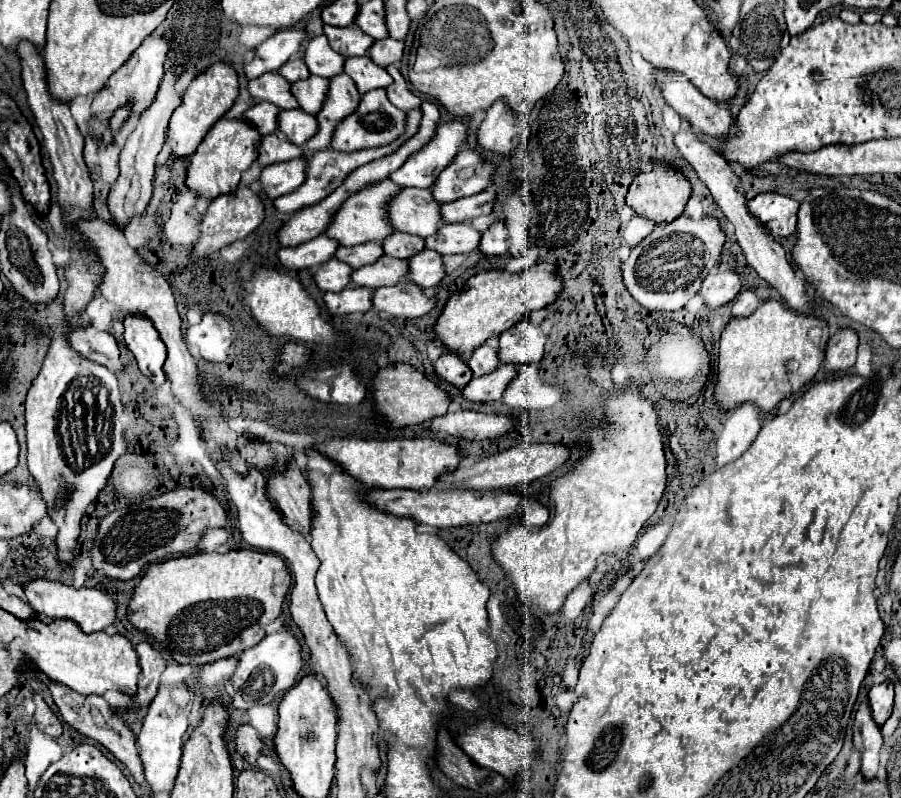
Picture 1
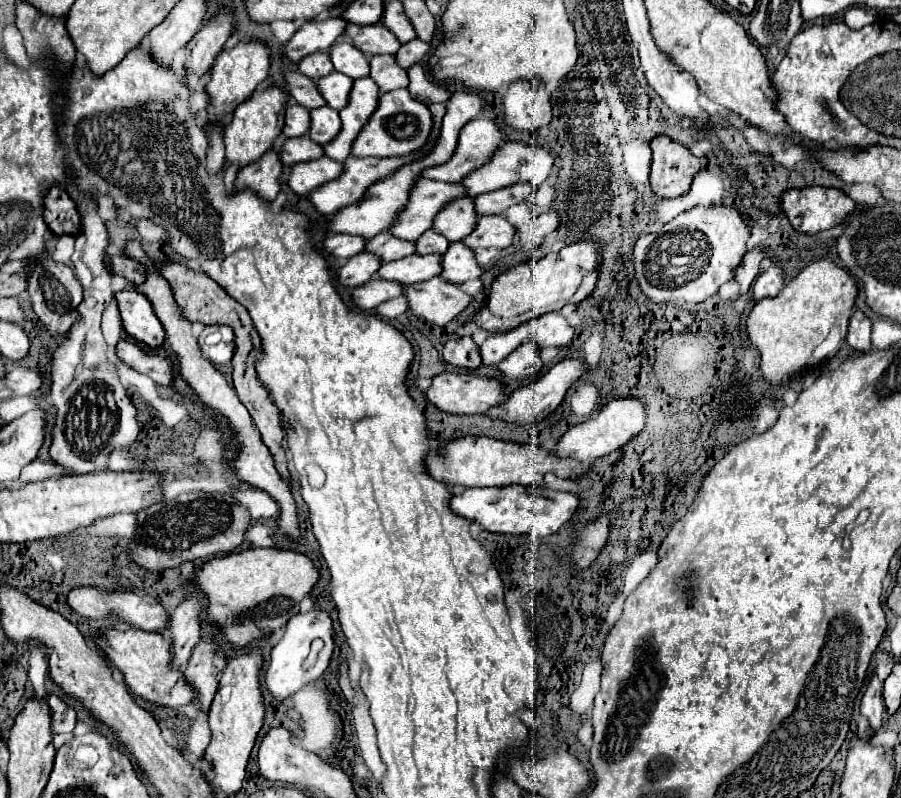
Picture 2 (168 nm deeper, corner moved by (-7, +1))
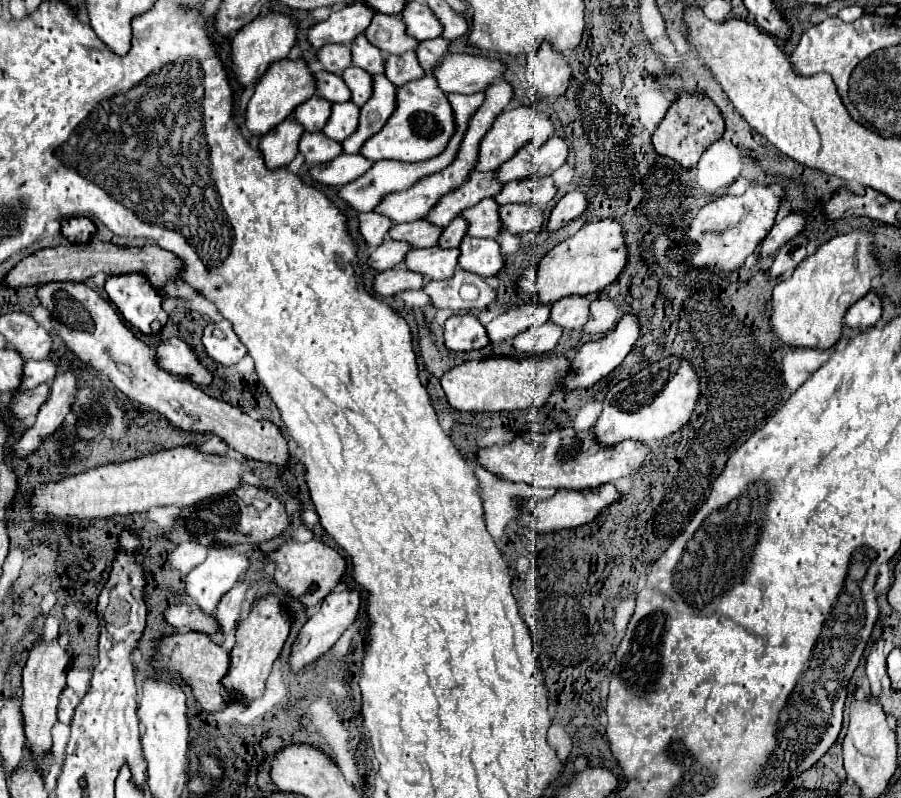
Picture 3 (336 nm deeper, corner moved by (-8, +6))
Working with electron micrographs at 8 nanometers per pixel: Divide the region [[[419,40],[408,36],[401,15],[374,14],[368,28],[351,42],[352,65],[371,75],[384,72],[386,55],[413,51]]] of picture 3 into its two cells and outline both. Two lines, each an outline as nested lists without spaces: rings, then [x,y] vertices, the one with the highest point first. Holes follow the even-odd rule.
[[[374,14],[364,36],[381,53],[386,55],[399,55],[413,51],[419,40],[408,36],[401,15]]]
[[[363,33],[352,40],[350,45],[352,65],[367,70],[371,75],[384,72],[386,54],[381,53],[380,49],[370,43]]]

